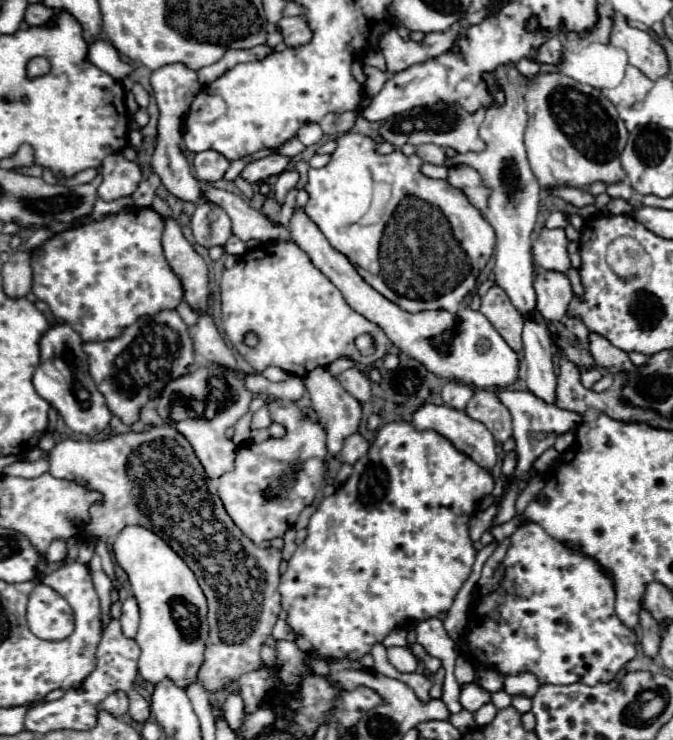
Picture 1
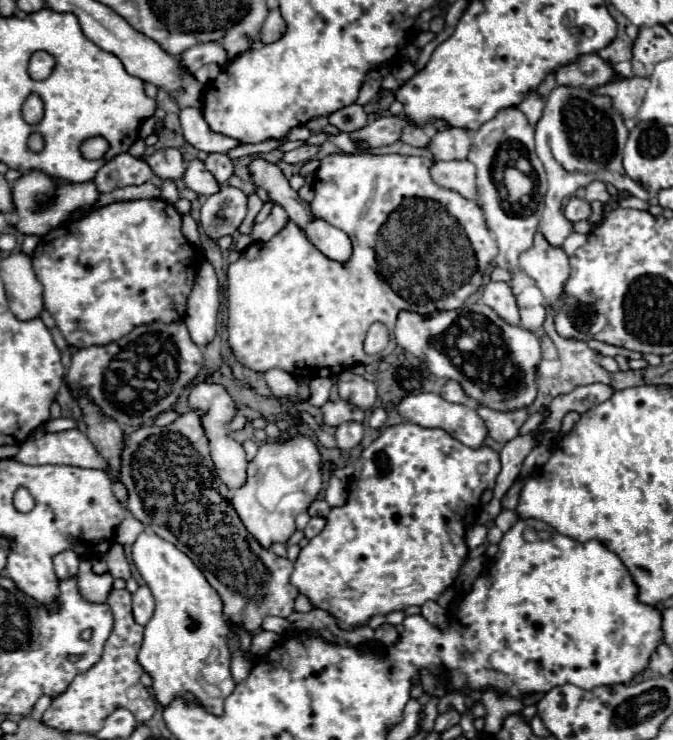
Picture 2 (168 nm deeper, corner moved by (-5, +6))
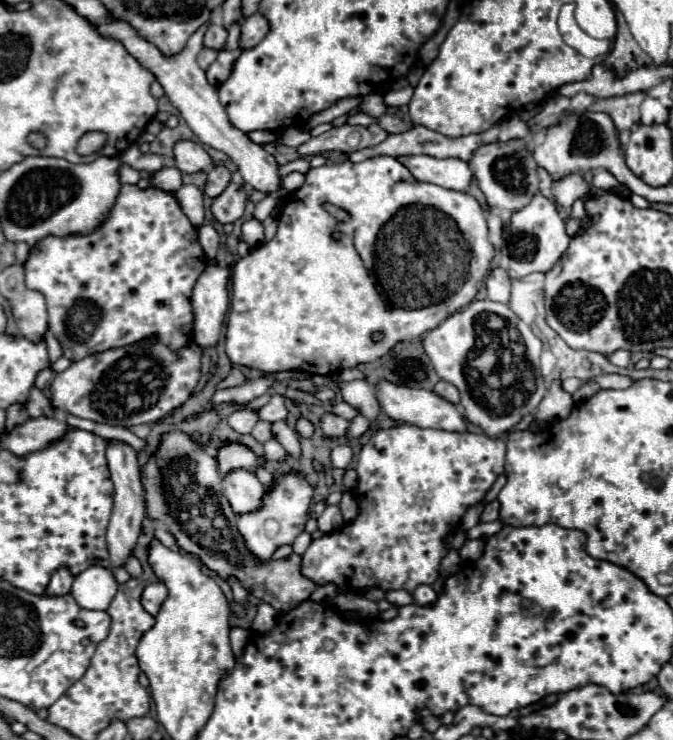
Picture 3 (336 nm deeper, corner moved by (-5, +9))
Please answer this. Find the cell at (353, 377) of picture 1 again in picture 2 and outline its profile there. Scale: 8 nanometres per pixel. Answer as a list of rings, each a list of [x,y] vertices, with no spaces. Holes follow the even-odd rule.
[[[345,370],[339,378],[339,396],[353,402],[355,406],[359,406],[363,410],[371,410],[375,406],[377,390],[375,390],[373,382]]]

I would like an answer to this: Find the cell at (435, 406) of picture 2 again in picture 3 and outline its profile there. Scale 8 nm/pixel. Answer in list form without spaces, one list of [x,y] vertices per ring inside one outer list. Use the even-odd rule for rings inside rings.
[[[379,381],[375,385],[375,395],[381,405],[381,409],[391,417],[393,421],[399,423],[411,423],[417,427],[433,427],[433,429],[445,429],[445,431],[465,431],[465,419],[457,411],[457,407],[443,397],[435,395],[429,389],[413,389],[405,385],[395,385],[391,381]]]

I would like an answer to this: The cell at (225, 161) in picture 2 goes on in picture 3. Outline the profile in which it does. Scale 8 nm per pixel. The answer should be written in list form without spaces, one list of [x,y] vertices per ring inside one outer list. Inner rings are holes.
[[[215,165],[215,167],[209,171],[205,195],[211,197],[211,199],[219,197],[219,193],[223,193],[223,189],[229,185],[229,181],[231,181],[231,173],[229,173],[223,165]]]

